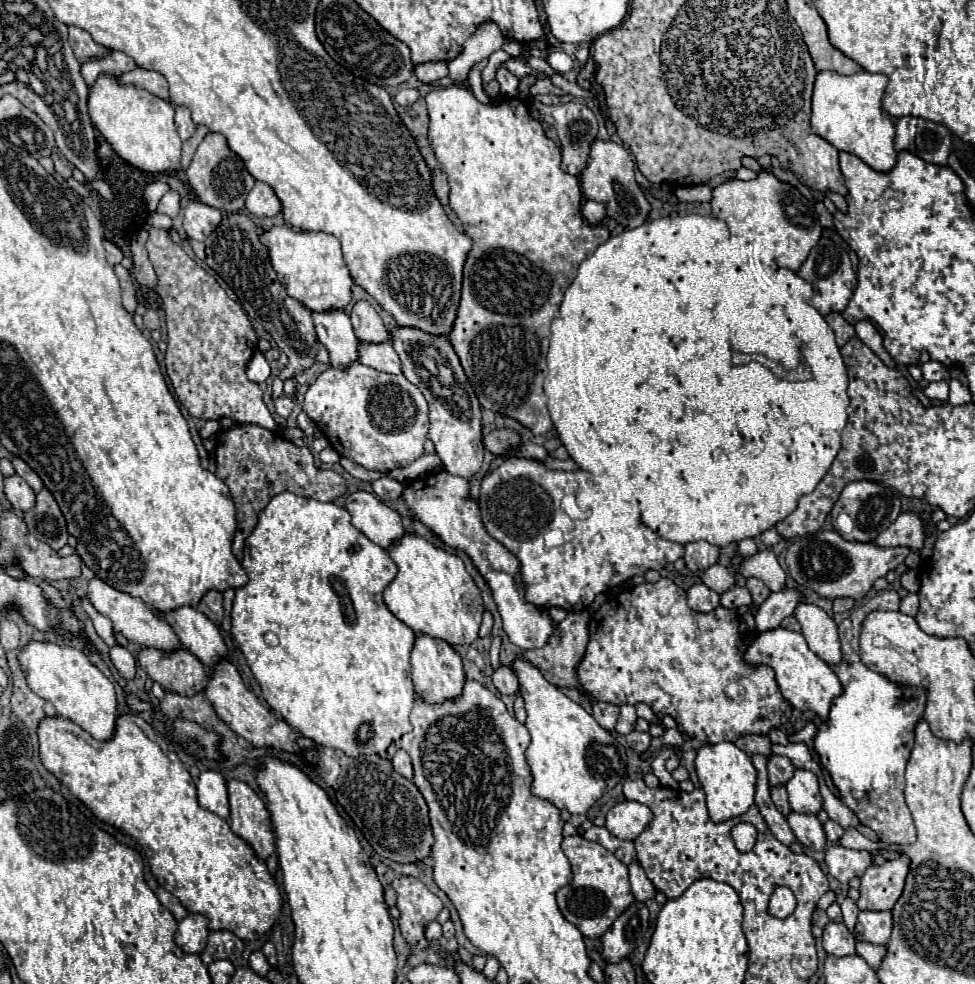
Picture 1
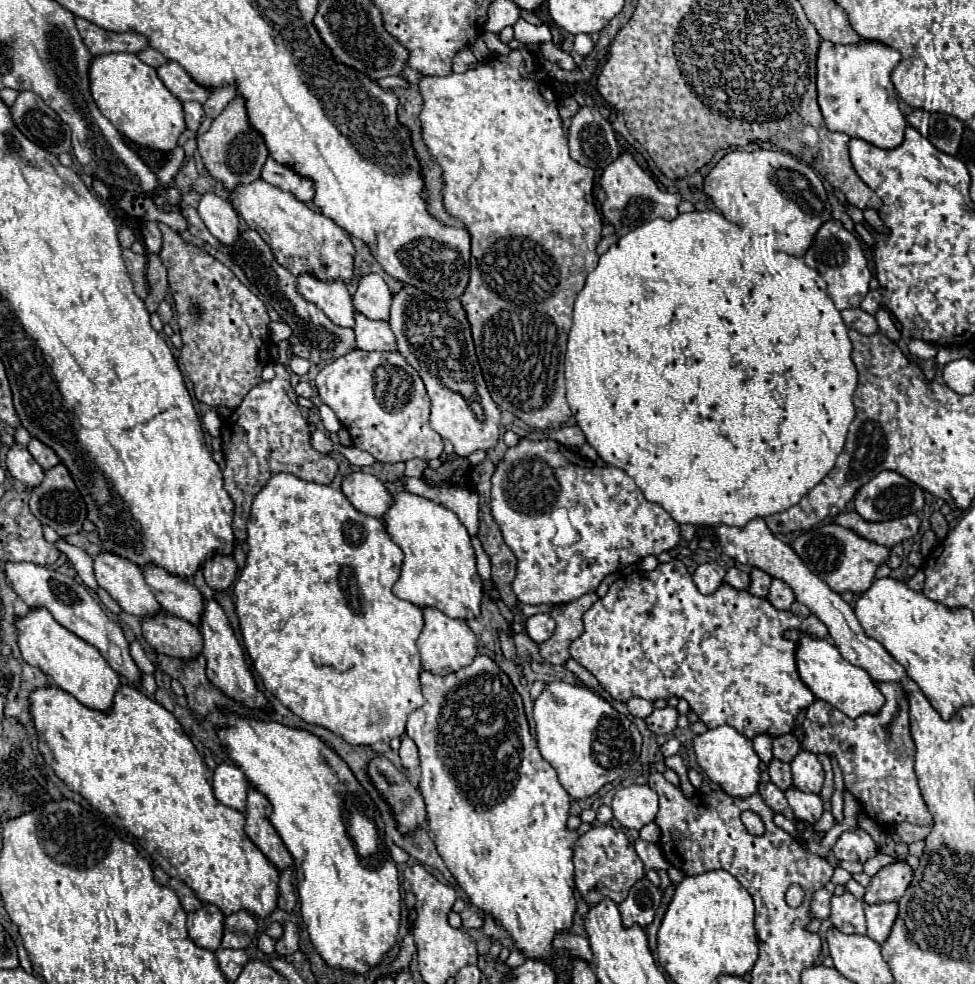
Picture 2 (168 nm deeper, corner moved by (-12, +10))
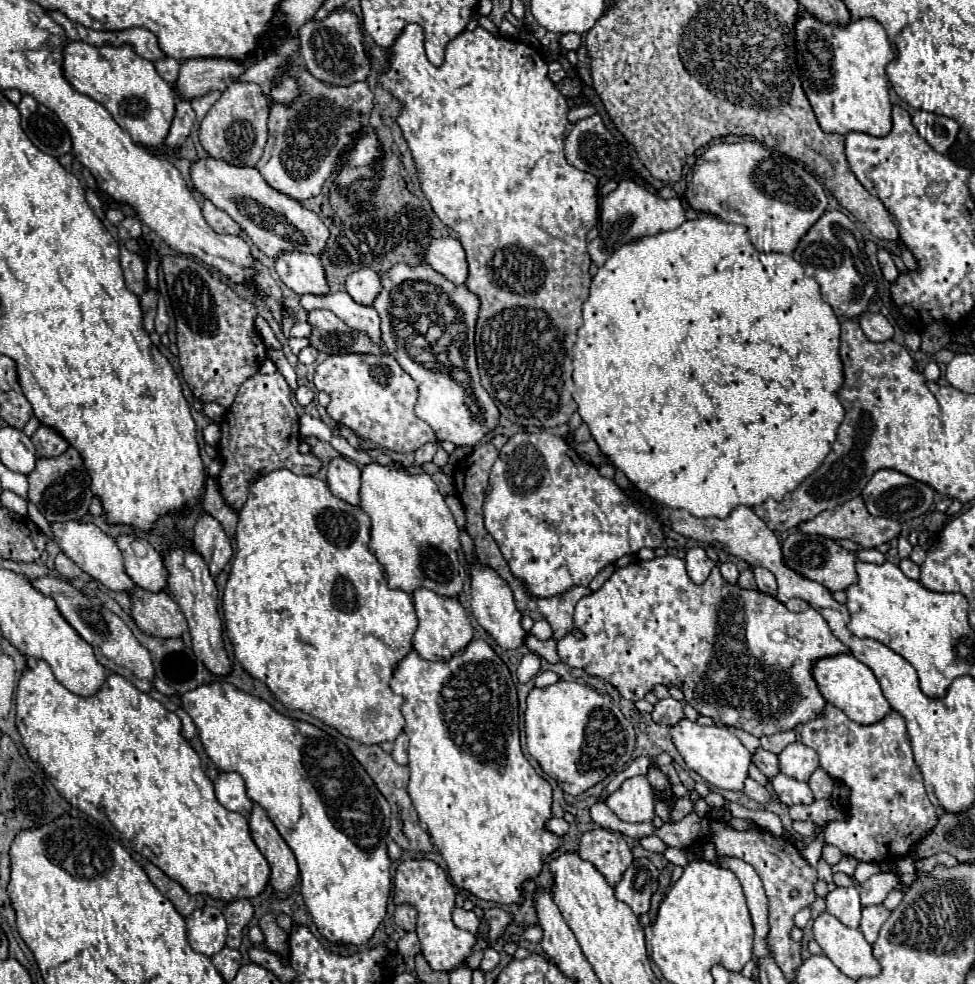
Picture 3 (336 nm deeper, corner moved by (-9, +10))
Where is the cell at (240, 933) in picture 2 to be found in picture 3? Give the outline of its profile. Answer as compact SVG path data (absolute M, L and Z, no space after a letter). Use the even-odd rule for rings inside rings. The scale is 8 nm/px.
M236 899L236 901L226 905L224 917L226 917L228 925L227 947L230 947L230 949L238 949L240 947L242 931L250 923L252 913L254 913L254 909L252 909L252 903L248 899Z

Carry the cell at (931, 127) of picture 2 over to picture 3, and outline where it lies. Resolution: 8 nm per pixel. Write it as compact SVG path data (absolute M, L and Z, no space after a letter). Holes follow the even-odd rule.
M916 111L912 115L914 127L920 131L920 135L938 151L946 153L948 147L954 143L958 135L958 123L950 117L942 117L928 111Z

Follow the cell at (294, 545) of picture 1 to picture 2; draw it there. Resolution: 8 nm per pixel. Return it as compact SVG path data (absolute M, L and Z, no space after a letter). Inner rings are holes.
M279 473L279 475L273 475L269 483L261 489L261 493L255 497L253 507L251 507L251 517L247 521L247 535L249 535L247 537L247 545L249 545L247 563L235 583L237 615L239 615L245 647L265 687L305 723L321 725L333 731L335 735L341 735L351 745L371 747L377 743L389 743L393 737L405 735L405 723L407 723L409 713L425 705L425 697L419 685L421 661L419 661L419 649L417 649L417 639L423 629L423 611L417 605L397 599L391 593L391 587L399 579L397 569L401 571L403 551L399 549L399 545L391 541L385 525L379 519L357 511L347 501L347 497L339 489L333 489L331 485L317 485L317 483L301 481L289 473Z

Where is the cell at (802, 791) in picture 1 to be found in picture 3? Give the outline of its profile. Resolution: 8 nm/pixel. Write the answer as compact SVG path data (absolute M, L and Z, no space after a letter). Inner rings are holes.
M800 741L784 747L782 753L778 755L778 761L780 761L780 771L798 781L808 781L808 777L818 767L816 751L802 745Z

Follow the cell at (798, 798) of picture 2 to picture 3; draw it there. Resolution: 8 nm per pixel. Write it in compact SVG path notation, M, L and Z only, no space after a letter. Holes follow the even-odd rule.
M778 773L776 777L770 777L770 785L778 793L780 801L784 805L788 805L788 807L790 805L798 805L798 803L810 805L814 801L808 783L796 781L796 779L792 779L792 777L784 775L784 773Z

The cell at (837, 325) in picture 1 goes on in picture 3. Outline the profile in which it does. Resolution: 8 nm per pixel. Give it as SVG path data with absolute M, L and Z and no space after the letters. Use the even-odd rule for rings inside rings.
M864 313L860 317L860 327L864 331L864 335L874 341L874 343L880 343L880 341L888 341L892 339L894 335L894 329L892 325L888 323L888 319L880 313Z

